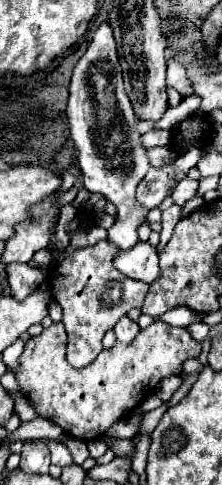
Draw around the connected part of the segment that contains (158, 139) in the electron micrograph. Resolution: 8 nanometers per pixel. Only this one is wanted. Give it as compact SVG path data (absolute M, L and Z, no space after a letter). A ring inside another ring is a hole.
M149 131L143 135L143 147L151 149L157 145L171 145L173 143L173 133L171 131Z

